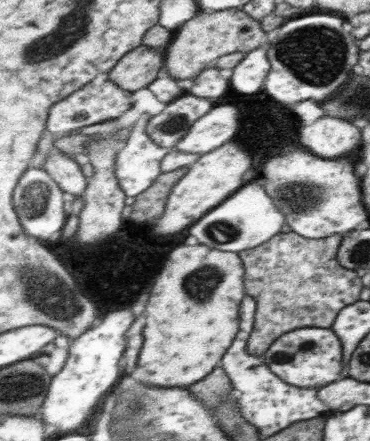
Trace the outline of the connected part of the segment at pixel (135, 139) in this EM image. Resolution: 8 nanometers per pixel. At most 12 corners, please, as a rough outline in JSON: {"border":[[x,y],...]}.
{"border":[[139,116],[114,160],[129,200],[154,182],[168,149],[144,132]]}

